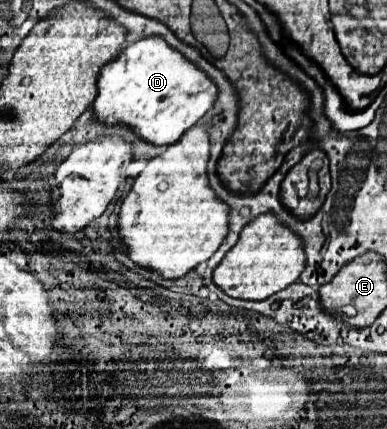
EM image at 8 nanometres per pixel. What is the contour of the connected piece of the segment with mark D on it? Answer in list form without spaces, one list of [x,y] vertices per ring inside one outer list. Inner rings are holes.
[[[145,37],[125,47],[97,77],[99,93],[91,105],[93,119],[103,125],[131,127],[151,145],[171,145],[205,115],[217,97],[215,83],[161,37]]]

